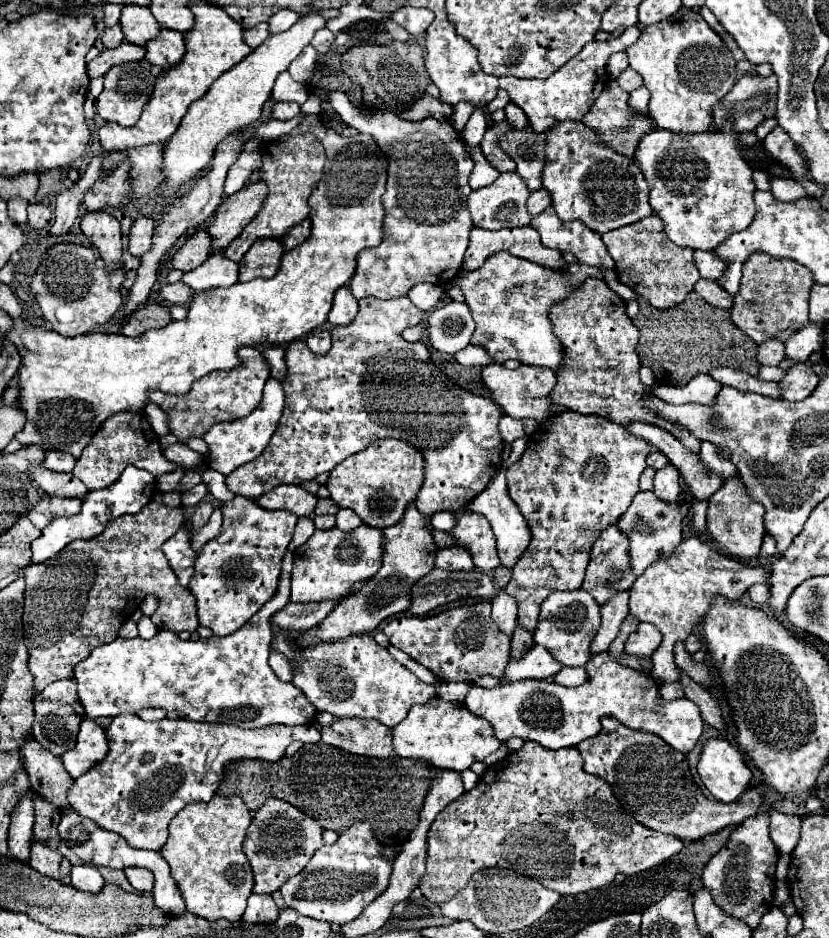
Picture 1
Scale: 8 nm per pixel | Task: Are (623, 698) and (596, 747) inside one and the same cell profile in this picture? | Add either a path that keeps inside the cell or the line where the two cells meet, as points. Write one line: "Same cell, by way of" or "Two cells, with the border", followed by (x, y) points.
Two cells, with the border (577, 747), (582, 741), (591, 739), (600, 733), (602, 730), (601, 720), (604, 717), (613, 717), (630, 729), (647, 731), (663, 739)

